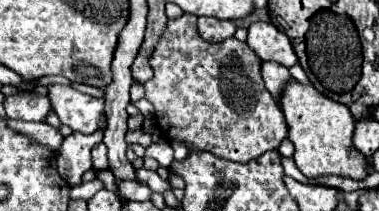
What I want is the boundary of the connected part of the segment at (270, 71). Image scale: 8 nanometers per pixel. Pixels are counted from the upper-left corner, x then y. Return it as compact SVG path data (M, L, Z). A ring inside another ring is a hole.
M263 62L261 64L261 76L265 80L265 88L271 92L271 96L275 100L279 100L281 90L287 86L287 82L291 82L291 74L287 68L279 68L275 62Z

